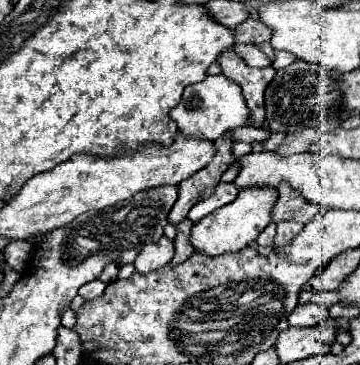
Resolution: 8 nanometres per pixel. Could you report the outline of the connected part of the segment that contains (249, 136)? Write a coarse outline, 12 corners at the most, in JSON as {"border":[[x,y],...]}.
{"border":[[249,126],[233,129],[235,141],[252,143],[265,141],[267,127]]}

